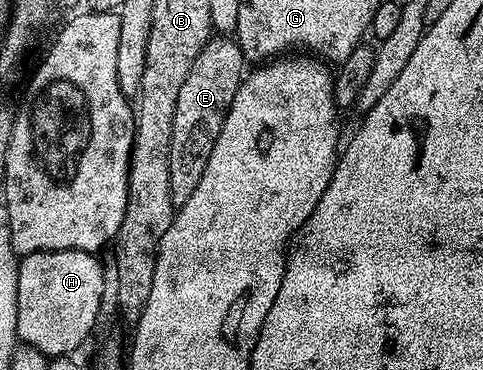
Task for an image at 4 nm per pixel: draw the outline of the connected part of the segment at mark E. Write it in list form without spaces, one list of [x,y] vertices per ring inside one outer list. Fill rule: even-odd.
[[[212,36],[204,49],[196,56],[196,61],[192,62],[192,69],[189,70],[183,86],[180,86],[179,97],[176,100],[176,112],[173,115],[172,150],[169,158],[169,181],[172,188],[174,175],[171,172],[174,170],[174,164],[178,164],[178,180],[190,180],[190,184],[195,184],[195,186],[200,182],[200,175],[203,174],[204,167],[208,164],[208,156],[223,128],[224,118],[231,108],[232,98],[236,96],[236,90],[242,83],[245,72],[245,56],[240,50],[237,39],[230,36]]]

